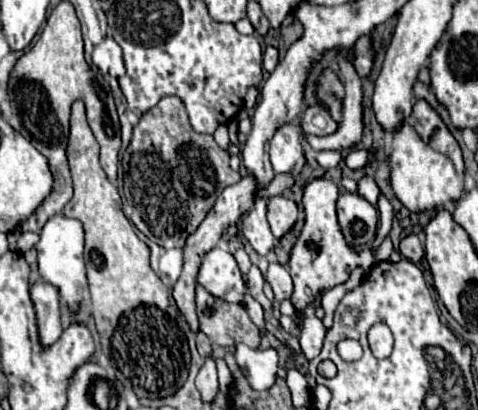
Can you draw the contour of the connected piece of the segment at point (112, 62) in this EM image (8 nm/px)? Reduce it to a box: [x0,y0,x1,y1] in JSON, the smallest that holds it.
[92,36,124,78]

